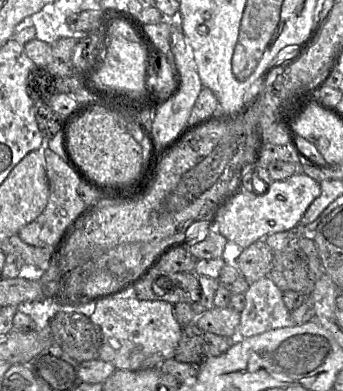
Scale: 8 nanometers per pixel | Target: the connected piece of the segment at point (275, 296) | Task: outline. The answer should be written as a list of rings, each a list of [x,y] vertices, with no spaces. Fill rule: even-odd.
[[[268,276],[262,277],[250,283],[245,291],[245,306],[240,312],[237,338],[243,339],[259,335],[275,329],[294,326],[291,319],[291,311],[287,309],[283,301],[283,291]]]

